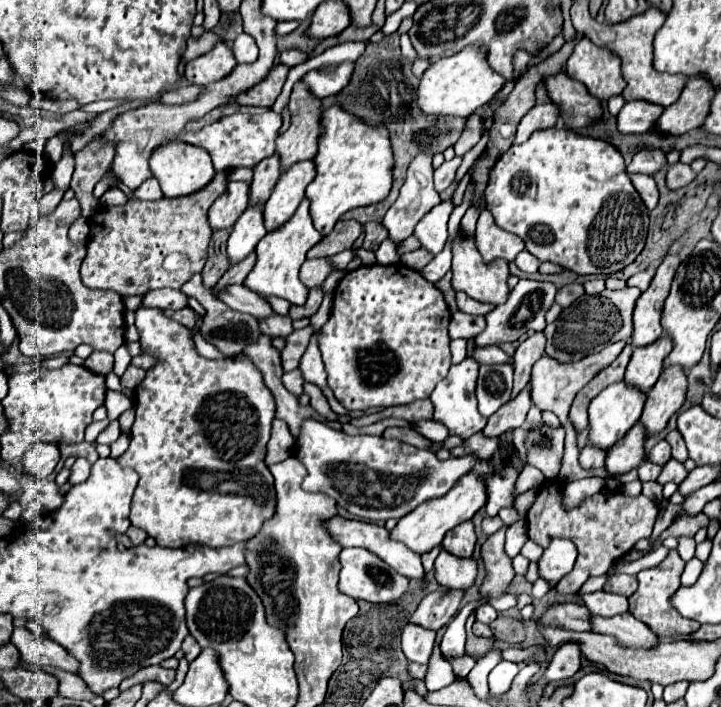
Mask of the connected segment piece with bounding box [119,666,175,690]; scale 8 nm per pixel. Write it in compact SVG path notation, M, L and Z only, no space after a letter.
M147 666L147 668L139 670L135 676L123 680L119 690L127 690L127 688L131 688L135 684L143 684L143 682L149 682L149 680L155 680L155 682L159 682L159 684L163 684L167 688L175 680L175 670L165 670L161 666Z

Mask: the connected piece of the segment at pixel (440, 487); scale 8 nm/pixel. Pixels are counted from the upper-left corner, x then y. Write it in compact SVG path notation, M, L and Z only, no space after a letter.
M313 418L305 420L301 426L301 436L295 444L295 456L305 464L307 476L303 480L303 490L319 490L323 494L329 494L337 500L341 508L345 508L349 514L361 520L389 520L389 518L403 518L411 510L415 510L419 504L431 498L439 498L451 490L451 486L467 474L479 460L473 456L461 456L461 458L449 458L445 462L437 460L435 452L421 450L409 444L403 444L399 440L385 440L383 436L347 436L341 430L333 430Z

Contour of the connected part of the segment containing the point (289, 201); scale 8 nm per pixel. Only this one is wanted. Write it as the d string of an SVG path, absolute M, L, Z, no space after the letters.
M303 160L297 162L295 166L291 166L289 170L285 170L281 174L281 178L277 180L271 198L265 202L265 228L271 232L279 226L283 226L293 212L297 210L299 202L305 196L305 188L307 184L315 178L315 166L313 160Z

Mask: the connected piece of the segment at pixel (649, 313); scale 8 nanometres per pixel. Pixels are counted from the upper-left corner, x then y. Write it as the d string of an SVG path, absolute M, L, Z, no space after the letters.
M667 254L659 264L655 278L651 280L651 286L639 296L635 314L633 314L633 324L635 324L635 332L631 338L633 346L647 346L663 334L663 328L661 328L663 302L669 294L671 280L679 264L681 264L681 258L677 254Z

